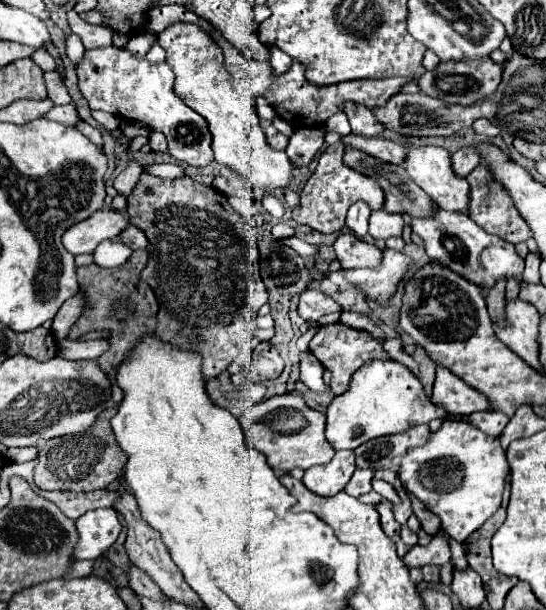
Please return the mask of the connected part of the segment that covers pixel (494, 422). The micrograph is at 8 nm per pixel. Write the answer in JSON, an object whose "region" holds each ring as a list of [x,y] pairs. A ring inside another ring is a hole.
{"region":[[[483,411],[483,413],[471,413],[467,417],[463,417],[463,421],[475,425],[477,429],[481,429],[487,435],[499,437],[505,429],[505,425],[509,423],[509,417],[499,413],[499,411]]]}

